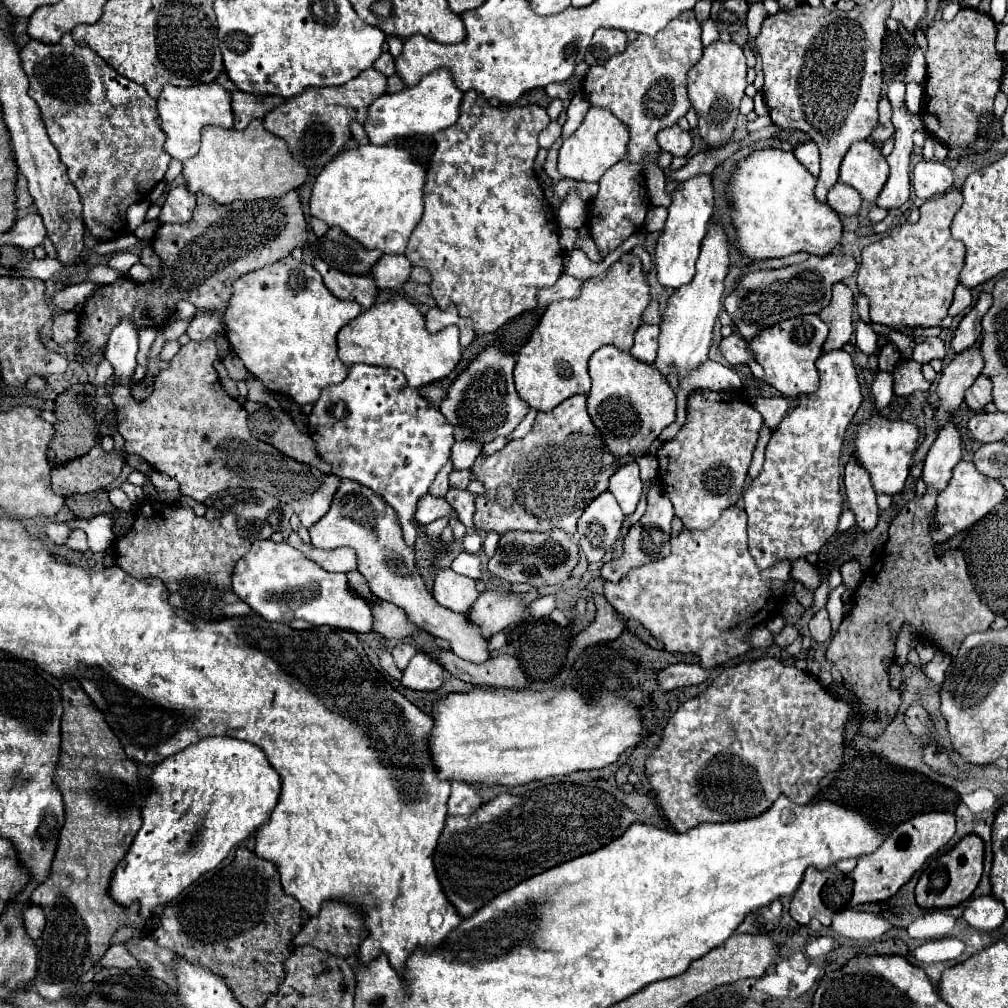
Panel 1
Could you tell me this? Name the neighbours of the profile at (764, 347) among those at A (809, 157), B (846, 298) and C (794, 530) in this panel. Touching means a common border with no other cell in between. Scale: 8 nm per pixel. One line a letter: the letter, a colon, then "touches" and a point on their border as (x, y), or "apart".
A: apart
B: touches (828, 330)
C: touches (818, 377)

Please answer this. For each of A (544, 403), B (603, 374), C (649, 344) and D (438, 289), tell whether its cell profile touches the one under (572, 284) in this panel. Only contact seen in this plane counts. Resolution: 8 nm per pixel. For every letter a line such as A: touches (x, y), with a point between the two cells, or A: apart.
A: touches (569, 297)
B: apart
C: apart
D: touches (545, 287)

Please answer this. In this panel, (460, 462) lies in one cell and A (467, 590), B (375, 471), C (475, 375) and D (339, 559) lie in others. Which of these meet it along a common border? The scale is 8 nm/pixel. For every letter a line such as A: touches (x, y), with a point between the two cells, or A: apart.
A: apart
B: touches (450, 450)
C: touches (469, 439)
D: apart

